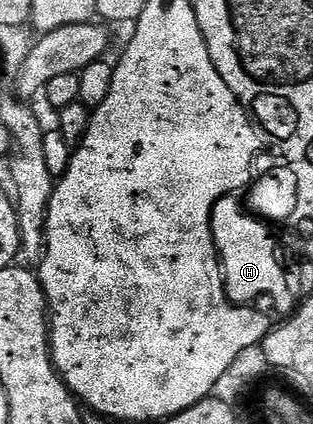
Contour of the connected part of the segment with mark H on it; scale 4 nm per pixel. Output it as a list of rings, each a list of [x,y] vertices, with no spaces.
[[[227,196],[214,206],[211,232],[223,268],[224,291],[230,303],[246,306],[263,295],[269,295],[276,311],[283,314],[283,317],[294,312],[297,298],[295,299],[291,289],[292,282],[273,258],[275,236],[265,225],[254,222],[245,215],[242,202],[236,196]]]

